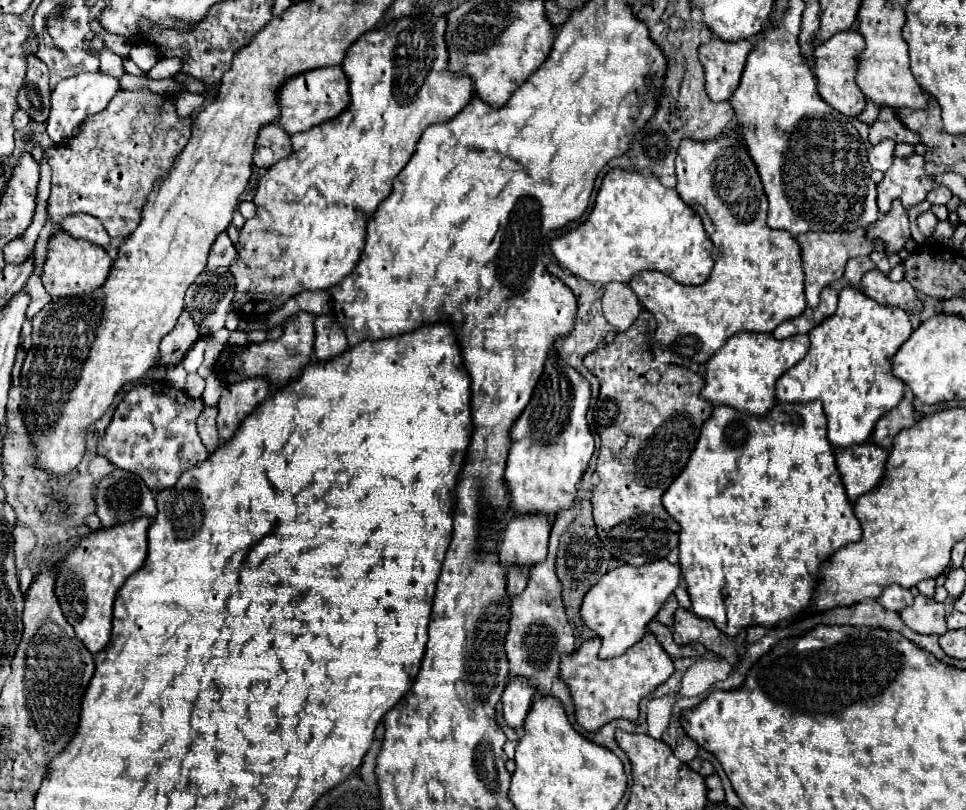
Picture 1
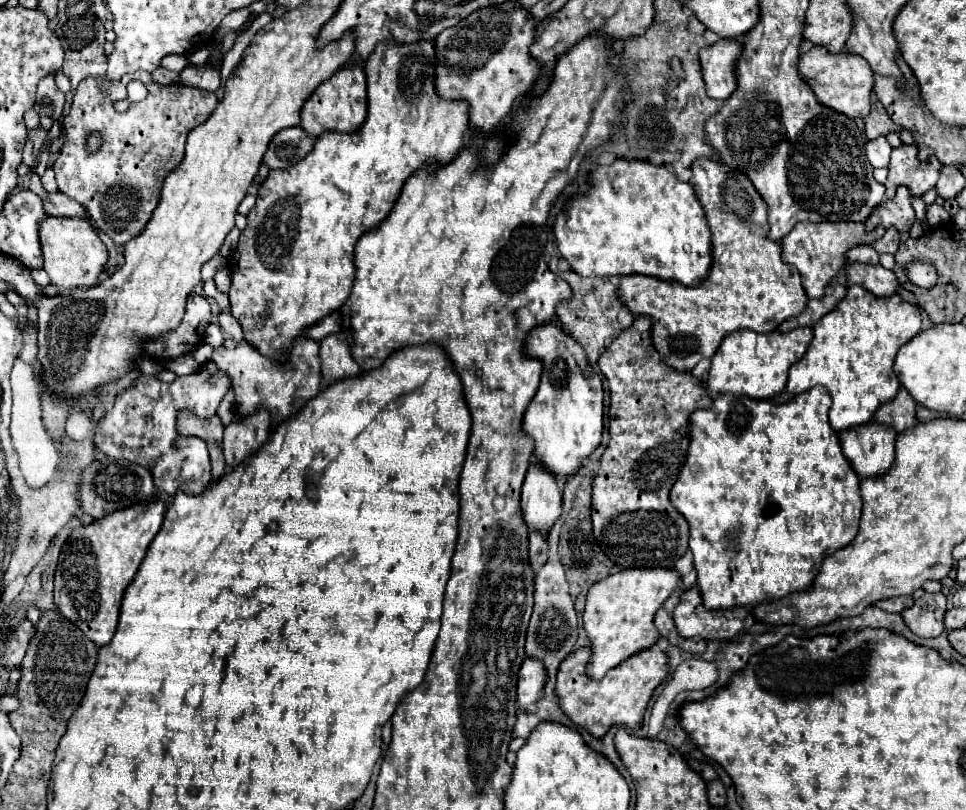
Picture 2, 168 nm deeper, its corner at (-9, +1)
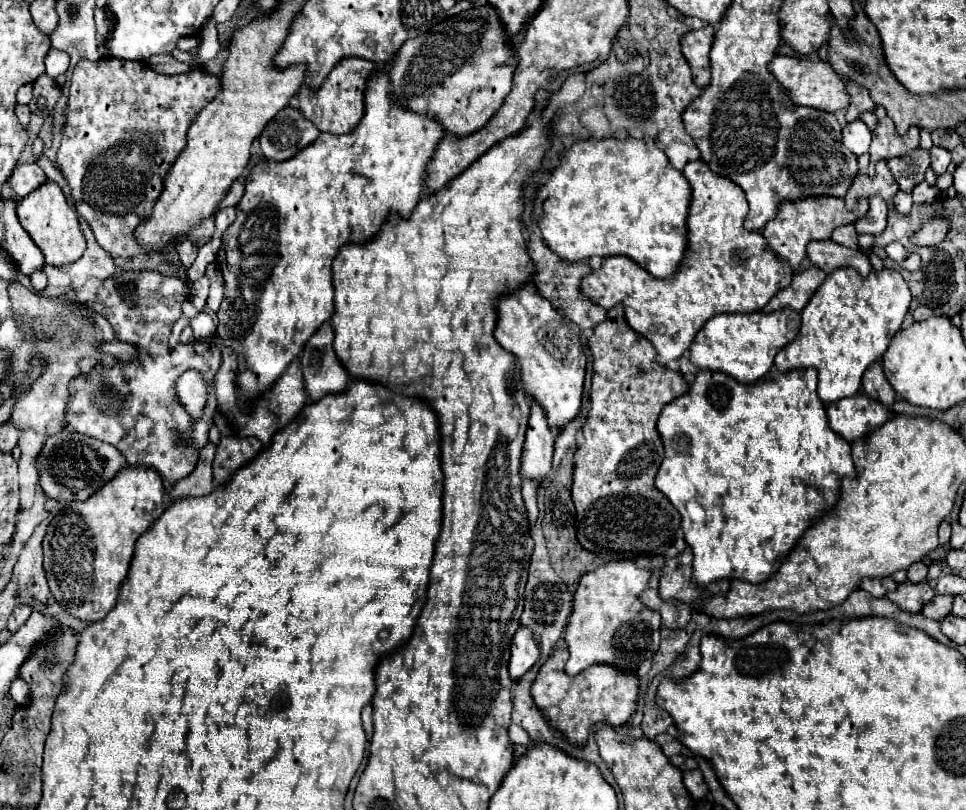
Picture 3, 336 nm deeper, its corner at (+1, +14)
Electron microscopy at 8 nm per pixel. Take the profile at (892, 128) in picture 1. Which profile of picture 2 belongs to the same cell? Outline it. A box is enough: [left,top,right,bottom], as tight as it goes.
[864,103,900,139]

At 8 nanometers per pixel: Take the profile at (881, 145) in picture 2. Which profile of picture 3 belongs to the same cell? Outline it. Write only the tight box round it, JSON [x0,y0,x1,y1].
[842,120,872,154]

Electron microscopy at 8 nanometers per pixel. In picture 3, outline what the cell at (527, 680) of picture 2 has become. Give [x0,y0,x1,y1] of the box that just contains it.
[508,626,540,680]

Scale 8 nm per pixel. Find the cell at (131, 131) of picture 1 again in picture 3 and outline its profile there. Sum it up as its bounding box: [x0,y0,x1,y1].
[56,58,220,258]

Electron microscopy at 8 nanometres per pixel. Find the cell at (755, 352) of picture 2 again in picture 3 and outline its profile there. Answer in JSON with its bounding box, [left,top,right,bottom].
[690,310,800,384]

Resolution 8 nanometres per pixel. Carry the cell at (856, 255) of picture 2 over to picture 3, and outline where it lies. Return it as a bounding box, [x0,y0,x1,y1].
[832,224,860,250]

